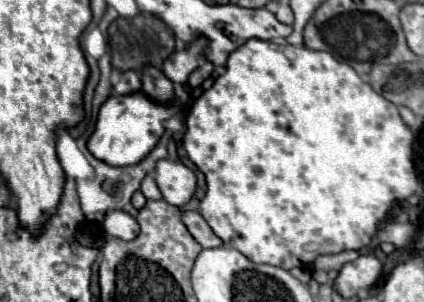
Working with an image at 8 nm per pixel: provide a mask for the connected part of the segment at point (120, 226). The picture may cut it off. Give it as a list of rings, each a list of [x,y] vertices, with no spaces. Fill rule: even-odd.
[[[109,211],[109,213],[105,213],[103,227],[105,227],[105,231],[109,235],[113,235],[117,239],[123,239],[123,241],[131,241],[139,233],[137,221],[125,211]]]

